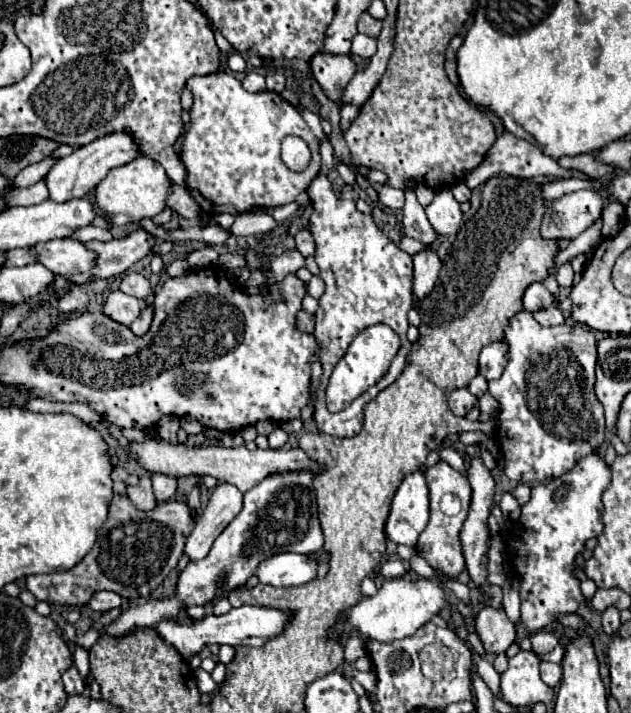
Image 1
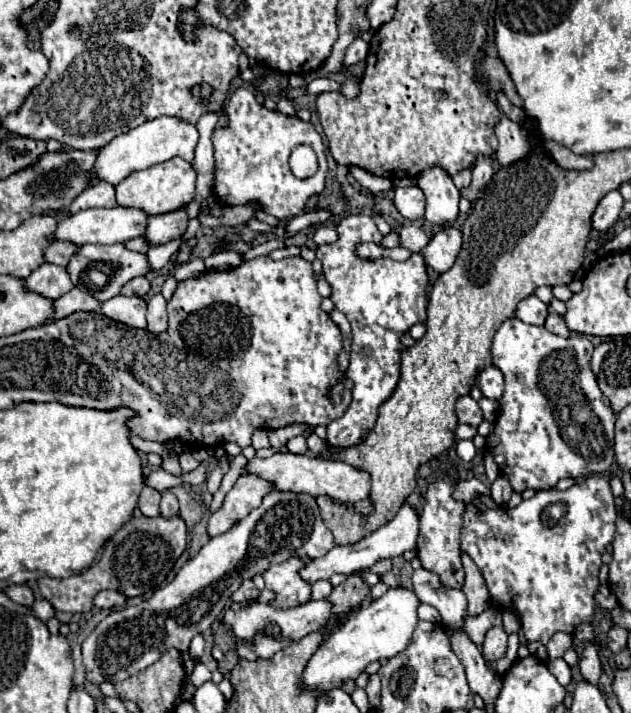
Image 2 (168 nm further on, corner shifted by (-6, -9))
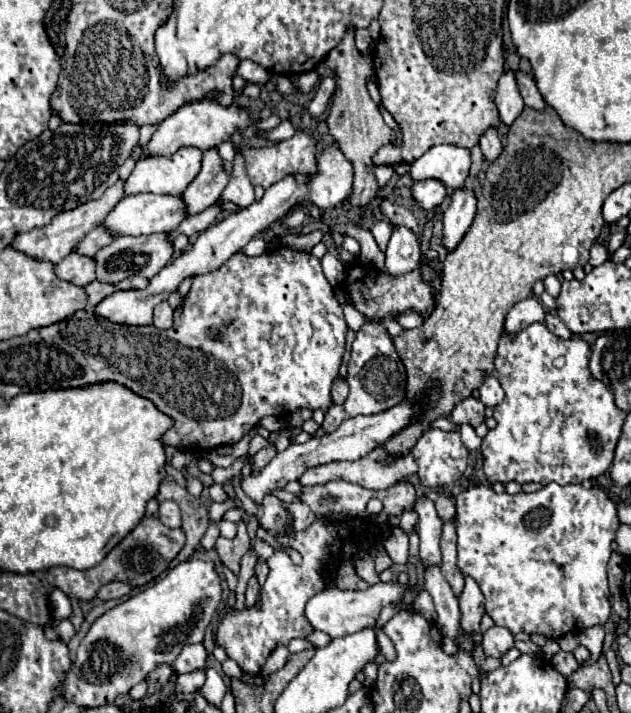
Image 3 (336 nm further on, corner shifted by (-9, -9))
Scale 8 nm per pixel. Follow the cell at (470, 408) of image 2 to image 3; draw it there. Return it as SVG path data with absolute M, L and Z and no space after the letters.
M471 396L471 398L465 398L463 402L459 402L453 408L453 412L449 414L449 418L455 424L469 424L469 426L477 428L479 424L485 422L485 406Z

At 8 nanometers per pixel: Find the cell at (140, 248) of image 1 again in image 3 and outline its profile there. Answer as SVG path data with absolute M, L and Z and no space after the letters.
M209 148L203 152L203 168L197 174L197 178L187 186L183 192L183 204L187 218L201 214L211 204L215 204L227 186L229 176L225 174L221 166L221 158L217 154L217 148Z

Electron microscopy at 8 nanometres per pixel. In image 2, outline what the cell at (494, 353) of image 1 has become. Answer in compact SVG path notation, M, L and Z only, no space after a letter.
M490 366L486 370L480 372L482 378L478 376L478 388L482 390L482 394L490 400L500 400L502 392L504 392L504 376L502 372L498 372L498 368Z

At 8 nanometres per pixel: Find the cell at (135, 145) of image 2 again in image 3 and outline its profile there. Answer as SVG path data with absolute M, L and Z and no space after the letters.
M201 100L201 102L195 102L195 104L187 104L187 106L179 108L173 116L165 118L157 126L157 130L153 132L149 142L141 146L143 148L141 158L171 156L179 148L199 148L199 150L205 152L211 146L219 146L235 130L241 130L241 128L245 128L249 124L251 124L249 114L245 110L241 110L241 108L235 108L235 106L221 106L221 104L215 104L211 100Z

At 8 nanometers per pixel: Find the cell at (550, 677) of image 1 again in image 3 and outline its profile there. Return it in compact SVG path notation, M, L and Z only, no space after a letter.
M559 652L559 654L553 656L551 662L553 662L553 666L557 668L557 672L561 672L565 678L569 678L569 676L579 668L579 664L577 664L577 660L573 658L571 652Z

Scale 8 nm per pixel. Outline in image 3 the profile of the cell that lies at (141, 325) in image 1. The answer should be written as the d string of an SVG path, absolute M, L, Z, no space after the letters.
M161 302L161 304L155 306L153 326L155 326L155 328L161 328L161 330L173 326L173 308L169 306L169 302Z

